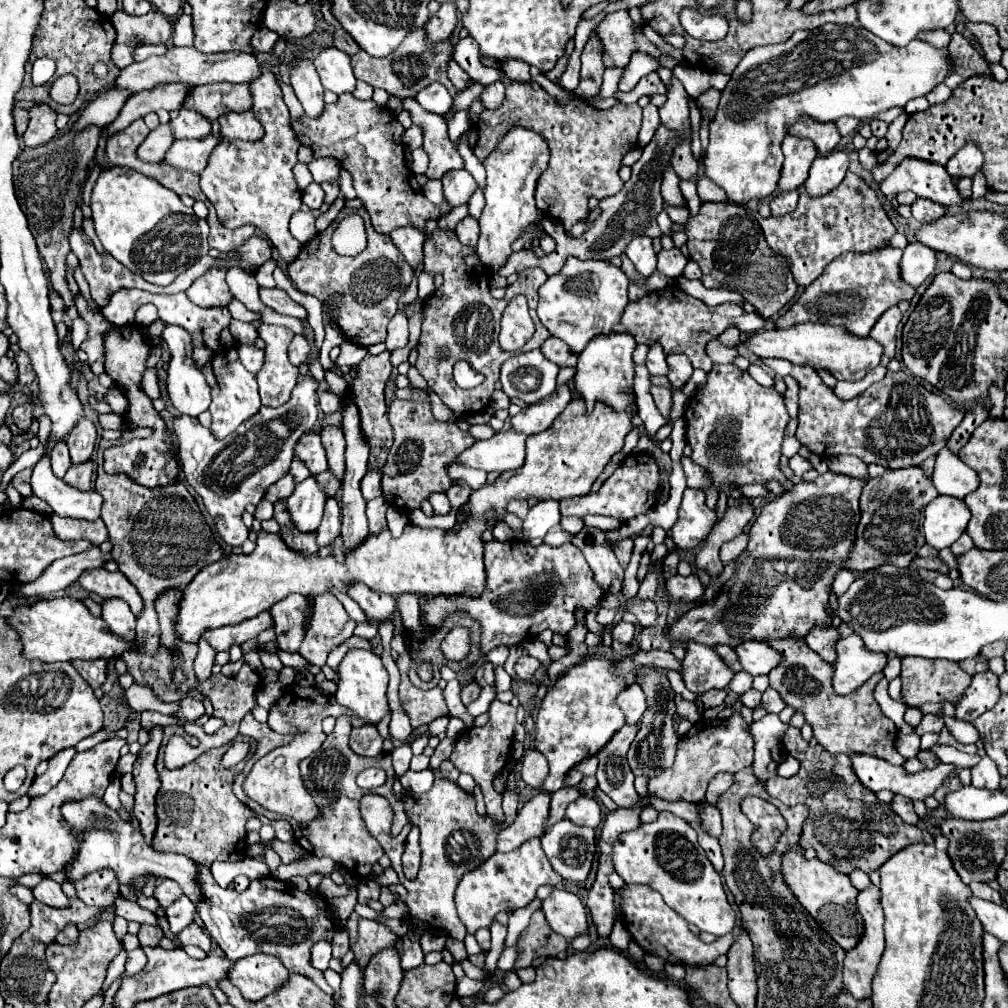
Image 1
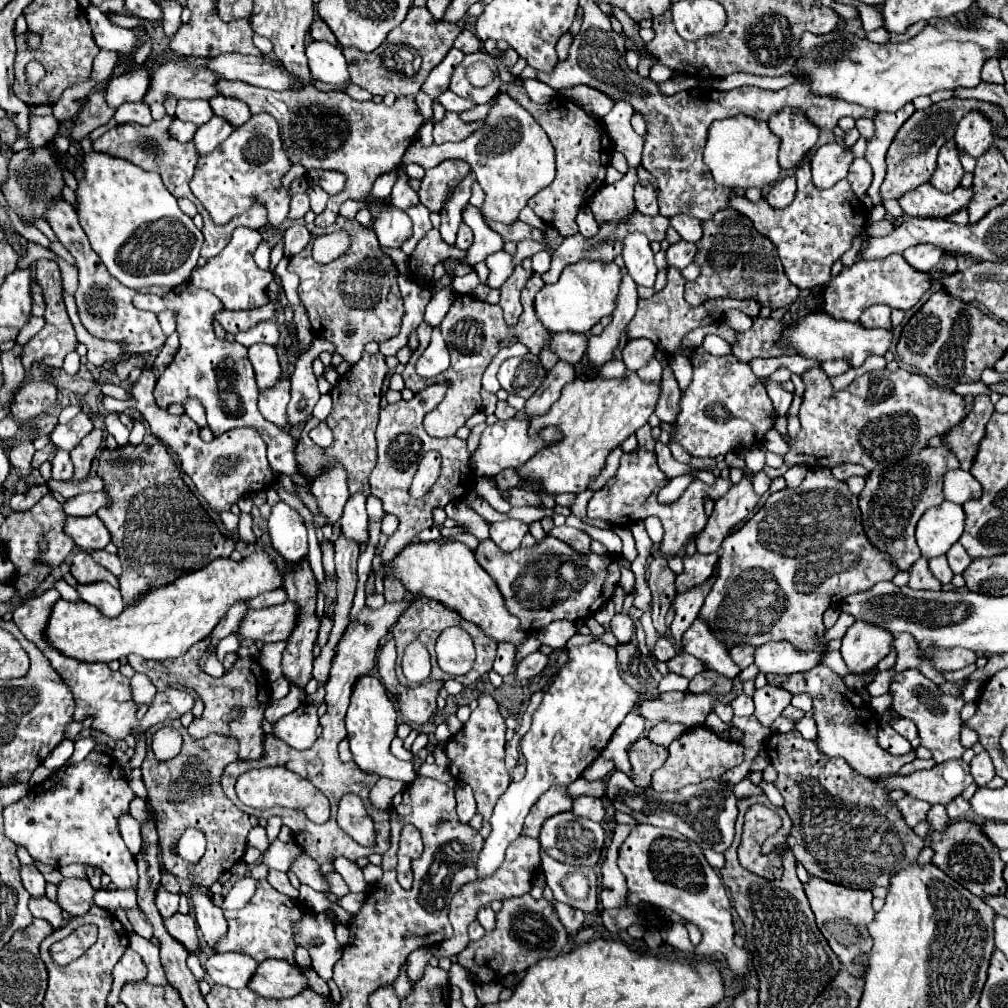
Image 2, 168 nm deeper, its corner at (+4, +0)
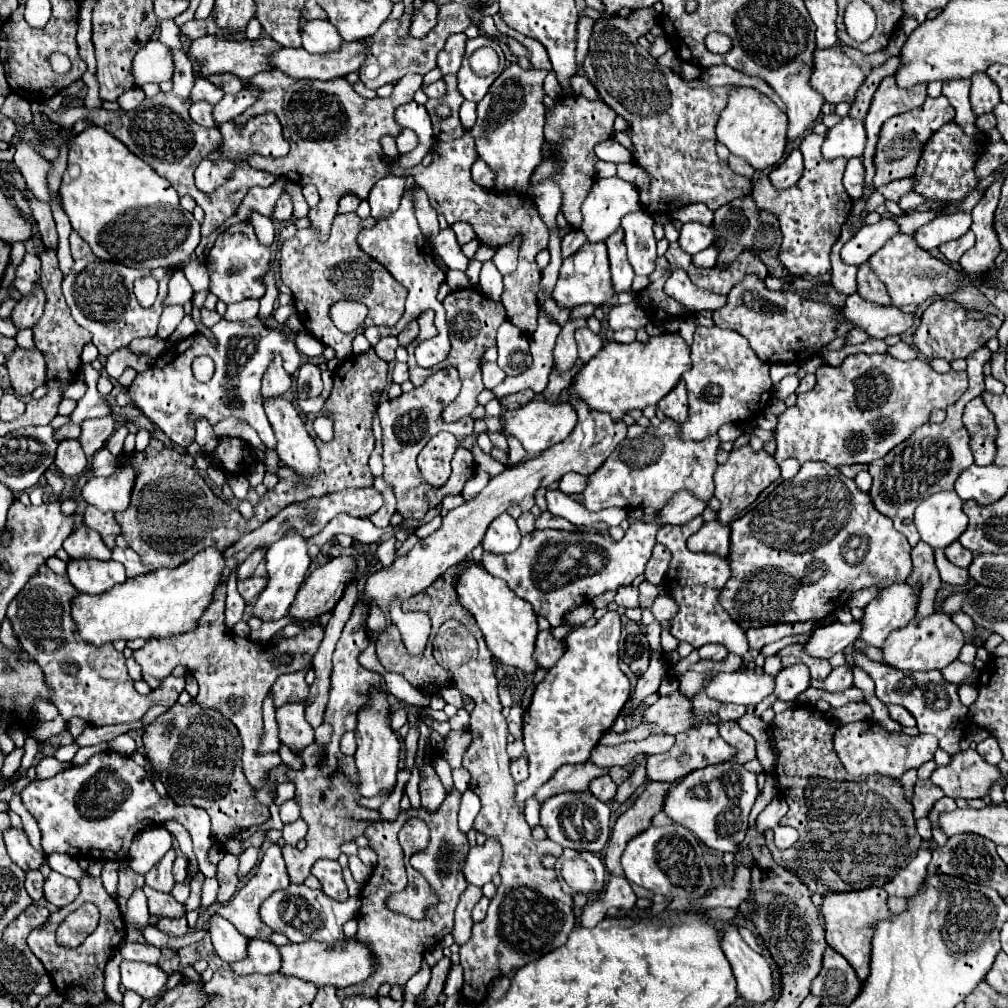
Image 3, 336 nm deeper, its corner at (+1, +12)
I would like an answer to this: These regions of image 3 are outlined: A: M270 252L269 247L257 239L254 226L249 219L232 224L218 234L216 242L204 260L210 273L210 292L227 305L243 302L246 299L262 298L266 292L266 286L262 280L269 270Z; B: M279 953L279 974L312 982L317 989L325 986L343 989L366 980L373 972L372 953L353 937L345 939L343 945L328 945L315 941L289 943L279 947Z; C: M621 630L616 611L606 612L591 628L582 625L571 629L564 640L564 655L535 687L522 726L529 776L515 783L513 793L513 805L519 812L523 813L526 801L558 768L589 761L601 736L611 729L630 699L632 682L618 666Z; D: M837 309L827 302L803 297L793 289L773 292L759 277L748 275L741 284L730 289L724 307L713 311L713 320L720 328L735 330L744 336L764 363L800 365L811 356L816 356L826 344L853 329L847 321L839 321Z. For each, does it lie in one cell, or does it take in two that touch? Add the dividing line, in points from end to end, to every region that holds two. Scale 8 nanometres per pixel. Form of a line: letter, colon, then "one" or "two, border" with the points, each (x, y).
A: one
B: one
C: one
D: one

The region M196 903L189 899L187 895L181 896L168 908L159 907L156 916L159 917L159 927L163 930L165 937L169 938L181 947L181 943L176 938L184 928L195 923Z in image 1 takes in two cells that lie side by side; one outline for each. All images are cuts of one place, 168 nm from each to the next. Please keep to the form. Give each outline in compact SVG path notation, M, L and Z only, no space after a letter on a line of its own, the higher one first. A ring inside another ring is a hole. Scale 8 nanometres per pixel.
M187 895L181 896L172 905L165 909L166 921L170 924L170 932L175 937L180 935L184 928L195 923L196 903Z
M159 907L159 910L156 910L156 916L159 917L159 927L163 930L165 937L174 942L177 947L181 947L179 940L170 932L170 924L166 921L165 909L163 907Z

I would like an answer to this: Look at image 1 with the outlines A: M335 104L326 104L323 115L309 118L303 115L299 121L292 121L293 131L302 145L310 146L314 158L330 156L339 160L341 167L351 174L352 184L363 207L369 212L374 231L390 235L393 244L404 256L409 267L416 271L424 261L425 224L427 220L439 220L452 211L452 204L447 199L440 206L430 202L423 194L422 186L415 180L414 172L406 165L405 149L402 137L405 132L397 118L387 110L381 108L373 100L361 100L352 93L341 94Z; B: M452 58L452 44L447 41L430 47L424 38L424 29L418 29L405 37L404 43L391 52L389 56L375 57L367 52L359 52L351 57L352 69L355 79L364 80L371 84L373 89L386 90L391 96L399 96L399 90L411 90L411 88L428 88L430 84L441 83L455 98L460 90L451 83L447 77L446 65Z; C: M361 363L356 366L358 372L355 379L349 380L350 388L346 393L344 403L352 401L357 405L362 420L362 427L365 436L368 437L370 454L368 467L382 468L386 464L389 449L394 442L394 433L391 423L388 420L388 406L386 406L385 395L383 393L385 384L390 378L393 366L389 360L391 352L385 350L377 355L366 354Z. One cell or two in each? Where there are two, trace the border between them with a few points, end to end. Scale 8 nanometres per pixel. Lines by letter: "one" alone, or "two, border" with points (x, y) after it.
A: two, border (389, 234), (397, 227), (404, 225), (412, 225), (423, 234)
B: one
C: one

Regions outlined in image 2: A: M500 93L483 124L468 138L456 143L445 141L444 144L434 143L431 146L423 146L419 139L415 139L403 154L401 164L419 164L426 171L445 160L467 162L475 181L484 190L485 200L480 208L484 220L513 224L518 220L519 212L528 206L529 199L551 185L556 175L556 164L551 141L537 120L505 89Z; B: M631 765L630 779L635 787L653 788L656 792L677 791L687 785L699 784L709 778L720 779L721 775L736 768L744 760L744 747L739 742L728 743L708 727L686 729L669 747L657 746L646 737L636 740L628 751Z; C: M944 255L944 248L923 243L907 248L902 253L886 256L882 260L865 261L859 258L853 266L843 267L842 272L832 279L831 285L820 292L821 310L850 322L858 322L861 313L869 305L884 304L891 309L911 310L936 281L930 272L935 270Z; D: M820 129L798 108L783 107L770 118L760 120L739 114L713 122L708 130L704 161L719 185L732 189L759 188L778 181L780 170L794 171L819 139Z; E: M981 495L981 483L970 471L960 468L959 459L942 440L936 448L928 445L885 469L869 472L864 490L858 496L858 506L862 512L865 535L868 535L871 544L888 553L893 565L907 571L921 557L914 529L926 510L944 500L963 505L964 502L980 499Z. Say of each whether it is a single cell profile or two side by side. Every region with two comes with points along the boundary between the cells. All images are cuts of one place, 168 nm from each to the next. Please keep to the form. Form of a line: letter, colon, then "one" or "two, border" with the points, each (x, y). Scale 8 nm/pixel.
A: one
B: two, border (668, 747), (665, 761), (651, 775), (650, 787)
C: two, border (902, 253), (904, 259), (910, 265), (920, 271), (929, 272)
D: two, border (767, 121), (768, 127), (780, 142), (777, 152), (777, 162), (780, 169)
E: two, border (959, 467), (949, 469), (942, 477), (942, 492), (945, 499)

